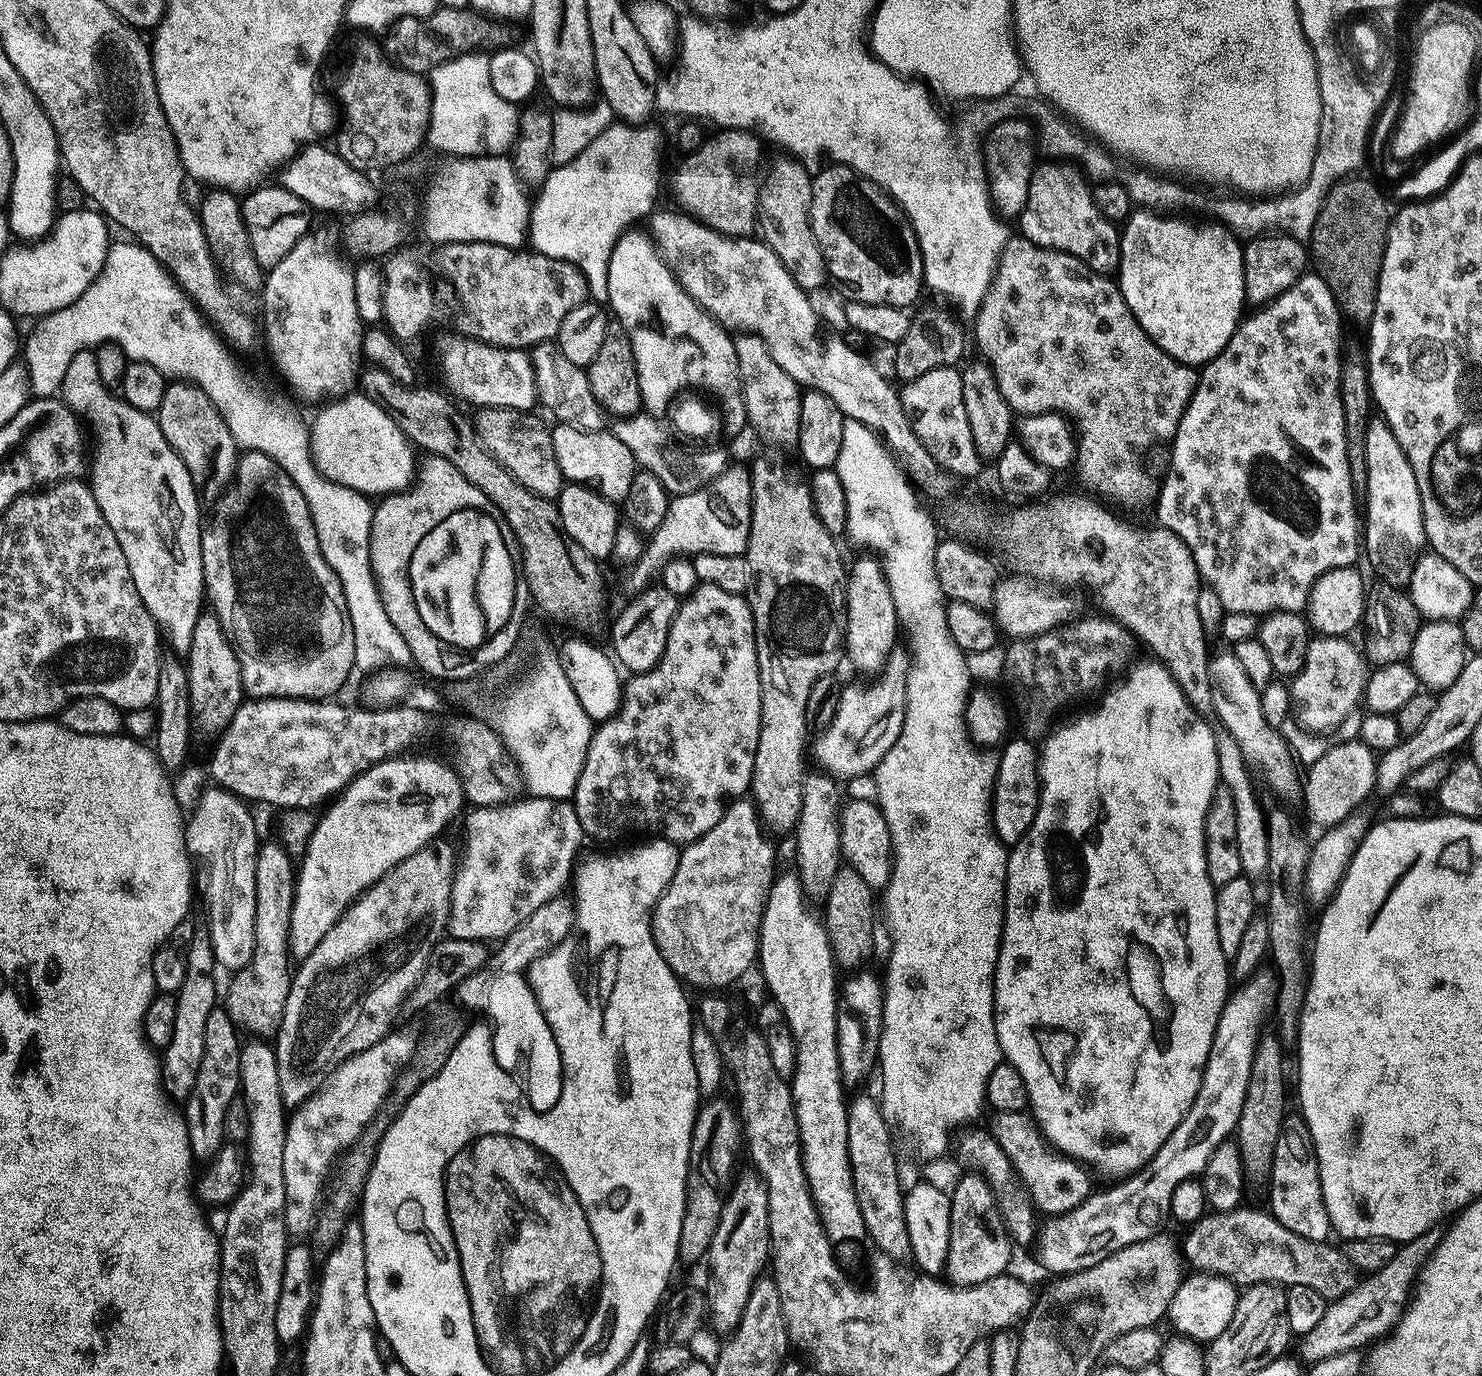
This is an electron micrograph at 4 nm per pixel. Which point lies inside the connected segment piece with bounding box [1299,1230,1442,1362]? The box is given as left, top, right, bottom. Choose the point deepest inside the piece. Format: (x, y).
(1373, 1308)

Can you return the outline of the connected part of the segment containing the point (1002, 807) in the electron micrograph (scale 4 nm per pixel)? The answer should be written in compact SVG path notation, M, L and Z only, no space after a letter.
M1012 740L998 752L996 781L992 786L990 823L996 837L1006 846L1017 844L1030 826L1039 801L1037 745L1028 740Z

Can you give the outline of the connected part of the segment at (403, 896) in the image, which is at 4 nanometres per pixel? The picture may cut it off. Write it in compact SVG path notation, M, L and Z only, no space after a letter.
M444 838L416 851L400 862L387 880L379 880L365 890L362 893L364 900L356 908L345 910L341 916L343 923L330 926L326 938L314 946L316 956L309 954L312 960L306 957L299 961L304 972L296 968L300 980L291 977L284 1017L280 1029L274 1034L278 1082L285 1105L300 1106L316 1095L340 1064L382 1040L380 1032L389 1034L384 1024L392 1028L397 1023L400 1003L415 989L428 964L432 947L445 935L448 916L452 912L452 881L456 878L457 867L458 852Z

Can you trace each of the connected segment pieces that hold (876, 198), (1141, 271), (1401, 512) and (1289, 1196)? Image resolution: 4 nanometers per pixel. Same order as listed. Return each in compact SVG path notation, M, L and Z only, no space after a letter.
M832 164L821 167L812 176L812 204L808 209L812 215L814 238L824 255L829 277L840 283L848 300L911 309L911 304L920 296L920 288L925 287L924 263L914 230L904 219L904 213L890 202L888 193L863 179L853 168Z
M1136 210L1127 220L1123 221L1120 232L1120 266L1118 269L1118 283L1120 292L1126 298L1126 306L1134 314L1136 321L1146 330L1146 334L1155 344L1166 354L1170 354L1178 362L1191 364L1193 366L1203 366L1209 364L1216 355L1222 351L1230 342L1230 338L1236 333L1236 328L1240 325L1242 313L1246 308L1244 299L1244 279L1242 270L1244 269L1244 249L1241 241L1229 228L1225 228L1219 222L1204 222L1208 224L1195 224L1192 220L1183 220L1180 214L1161 214L1156 210Z
M1369 426L1366 430L1366 486L1362 490L1362 508L1366 515L1362 520L1362 548L1368 552L1368 560L1385 568L1388 572L1409 571L1414 557L1425 547L1424 519L1422 518L1422 504L1418 494L1418 482L1414 478L1414 470L1402 450L1398 446L1398 438L1387 426Z
M1289 1119L1278 1134L1278 1142L1270 1149L1272 1156L1272 1181L1268 1184L1268 1204L1271 1214L1287 1230L1292 1230L1307 1240L1329 1239L1332 1223L1326 1214L1326 1202L1320 1181L1320 1163L1310 1138L1310 1130L1303 1119Z

